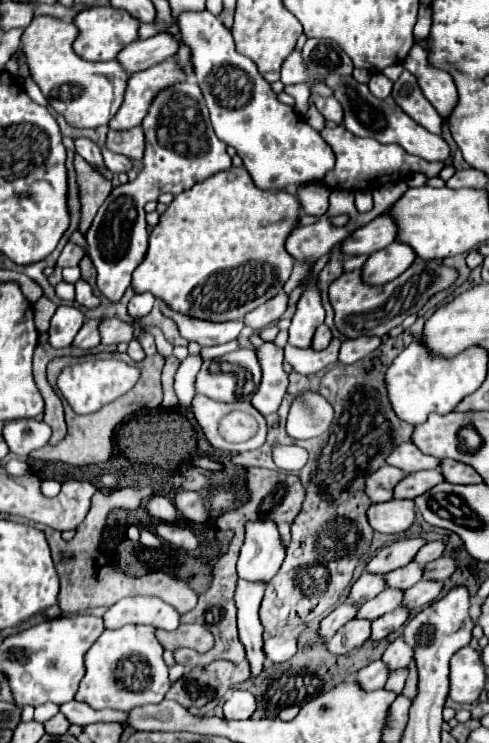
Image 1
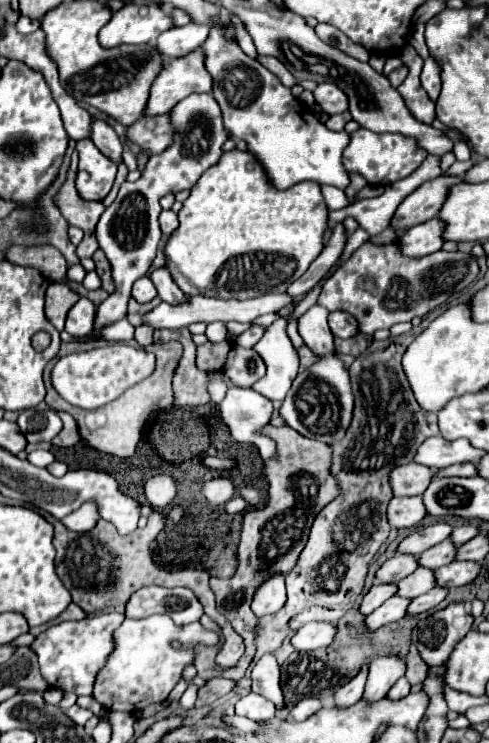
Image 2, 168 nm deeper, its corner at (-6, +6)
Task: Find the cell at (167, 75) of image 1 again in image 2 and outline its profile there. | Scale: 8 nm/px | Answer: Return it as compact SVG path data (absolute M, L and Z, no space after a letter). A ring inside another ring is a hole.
M202 48L174 60L164 60L164 70L154 80L146 114L168 114L178 100L194 92L210 92L212 80L204 66Z

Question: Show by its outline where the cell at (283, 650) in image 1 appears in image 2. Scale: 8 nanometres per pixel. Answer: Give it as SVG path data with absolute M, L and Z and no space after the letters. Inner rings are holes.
M308 622L306 626L302 626L296 636L292 638L292 644L296 650L302 652L310 652L310 650L318 650L318 648L326 648L332 644L336 636L336 626L330 622Z

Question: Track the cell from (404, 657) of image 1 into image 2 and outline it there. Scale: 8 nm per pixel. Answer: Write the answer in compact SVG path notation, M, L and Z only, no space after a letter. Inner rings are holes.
M386 656L386 658L372 660L362 700L368 704L374 704L374 702L386 698L392 684L398 678L402 678L404 672L406 672L406 664L398 656Z

